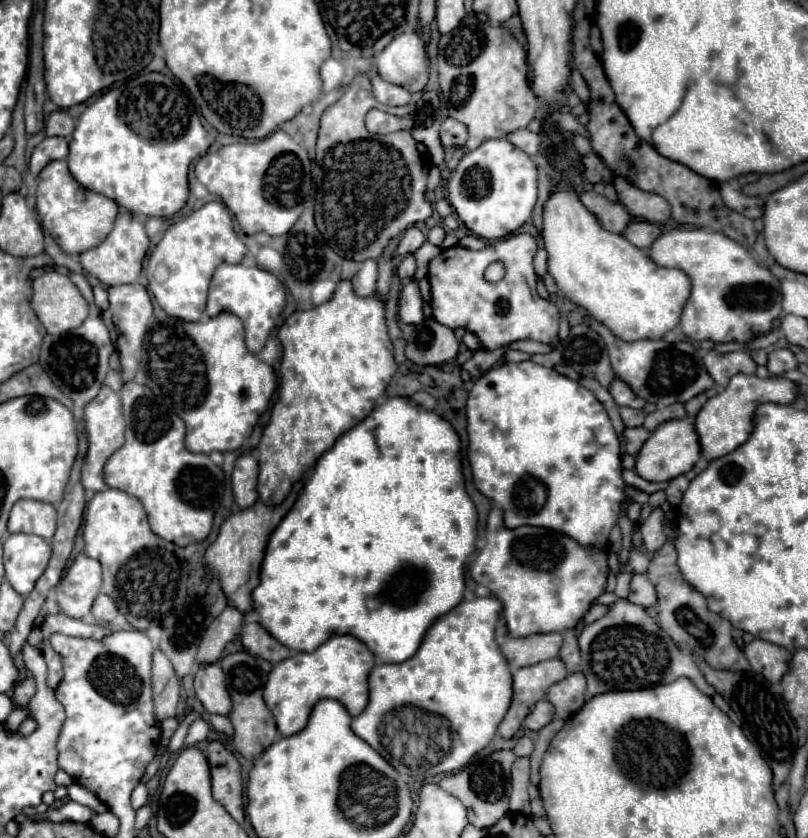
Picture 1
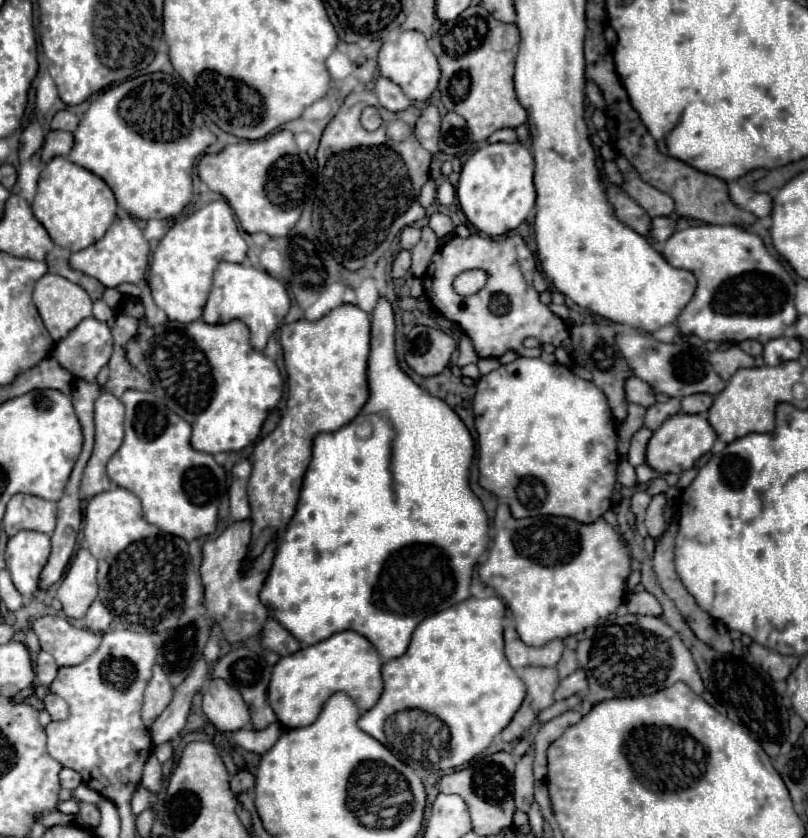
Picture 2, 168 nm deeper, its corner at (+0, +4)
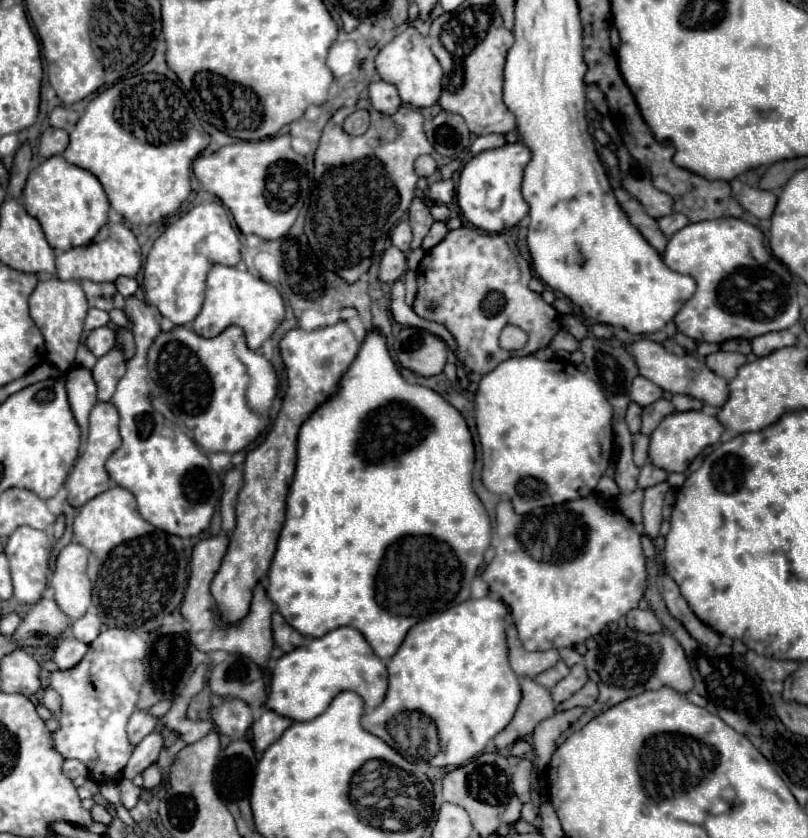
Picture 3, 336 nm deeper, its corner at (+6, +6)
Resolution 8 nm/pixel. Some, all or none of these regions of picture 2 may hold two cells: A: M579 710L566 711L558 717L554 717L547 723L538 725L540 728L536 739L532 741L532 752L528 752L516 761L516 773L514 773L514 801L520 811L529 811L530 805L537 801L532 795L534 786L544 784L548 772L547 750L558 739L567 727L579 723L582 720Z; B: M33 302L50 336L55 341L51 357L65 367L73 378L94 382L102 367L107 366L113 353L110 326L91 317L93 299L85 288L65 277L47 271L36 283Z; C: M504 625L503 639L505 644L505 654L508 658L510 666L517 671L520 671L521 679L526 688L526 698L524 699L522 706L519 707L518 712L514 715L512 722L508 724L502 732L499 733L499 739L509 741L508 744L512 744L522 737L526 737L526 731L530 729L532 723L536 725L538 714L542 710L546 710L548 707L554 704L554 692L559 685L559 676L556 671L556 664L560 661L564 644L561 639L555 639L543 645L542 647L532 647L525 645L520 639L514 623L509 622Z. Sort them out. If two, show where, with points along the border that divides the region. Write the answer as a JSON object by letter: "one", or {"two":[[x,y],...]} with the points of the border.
{"A":{"two":[[532,752],[532,776],[537,783]]},"B":{"two":[[90,317],[84,318],[68,334],[55,342]]},"C":{"two":[[555,668],[525,666],[519,670]]}}

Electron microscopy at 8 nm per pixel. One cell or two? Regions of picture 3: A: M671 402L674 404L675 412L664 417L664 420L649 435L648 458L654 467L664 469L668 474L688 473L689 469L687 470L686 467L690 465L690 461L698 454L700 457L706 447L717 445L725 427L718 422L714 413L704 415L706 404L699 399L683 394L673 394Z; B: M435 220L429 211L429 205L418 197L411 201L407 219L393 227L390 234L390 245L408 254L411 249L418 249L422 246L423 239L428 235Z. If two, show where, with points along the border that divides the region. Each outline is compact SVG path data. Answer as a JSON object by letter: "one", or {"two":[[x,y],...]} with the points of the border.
{"A":{"two":[[703,410],[689,410],[675,412]]},"B":{"two":[[407,218],[412,234],[409,244],[411,248]]}}

